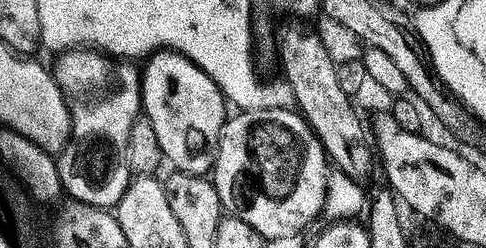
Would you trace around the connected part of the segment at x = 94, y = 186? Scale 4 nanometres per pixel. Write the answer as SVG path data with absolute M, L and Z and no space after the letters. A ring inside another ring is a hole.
M72 49L62 52L58 59L53 74L65 95L75 134L67 152L57 159L63 190L76 203L118 208L131 187L131 138L145 111L140 68L94 49Z

